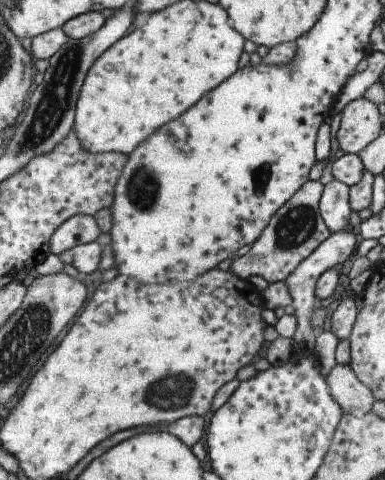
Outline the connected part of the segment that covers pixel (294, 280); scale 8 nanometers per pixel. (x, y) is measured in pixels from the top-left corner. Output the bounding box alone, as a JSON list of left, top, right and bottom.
[283,230,357,350]

